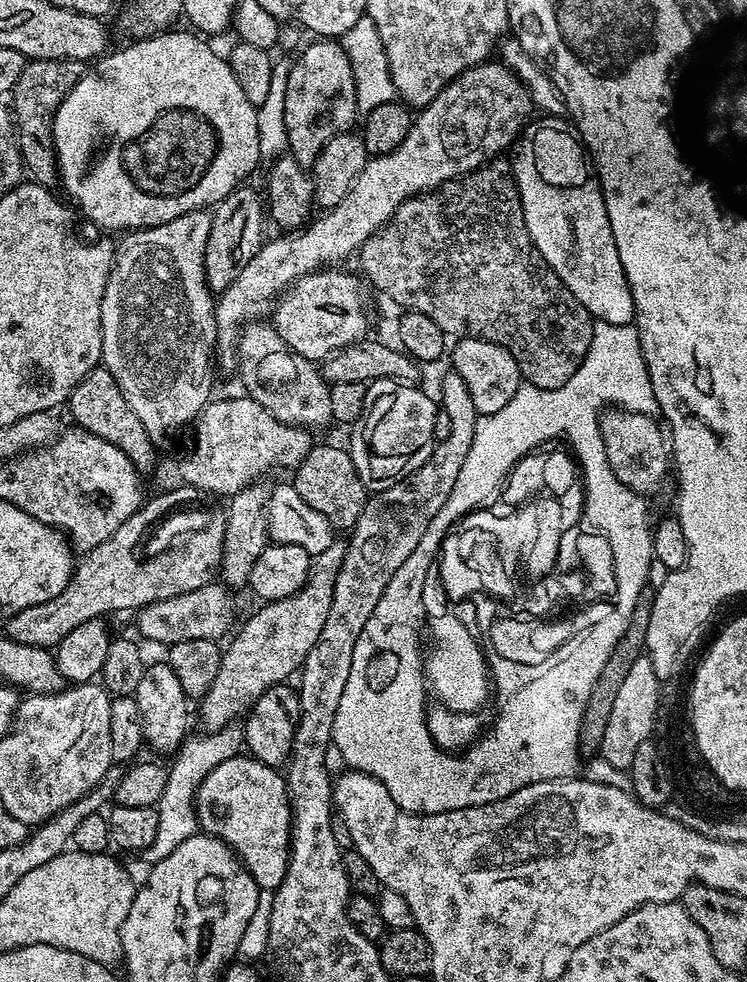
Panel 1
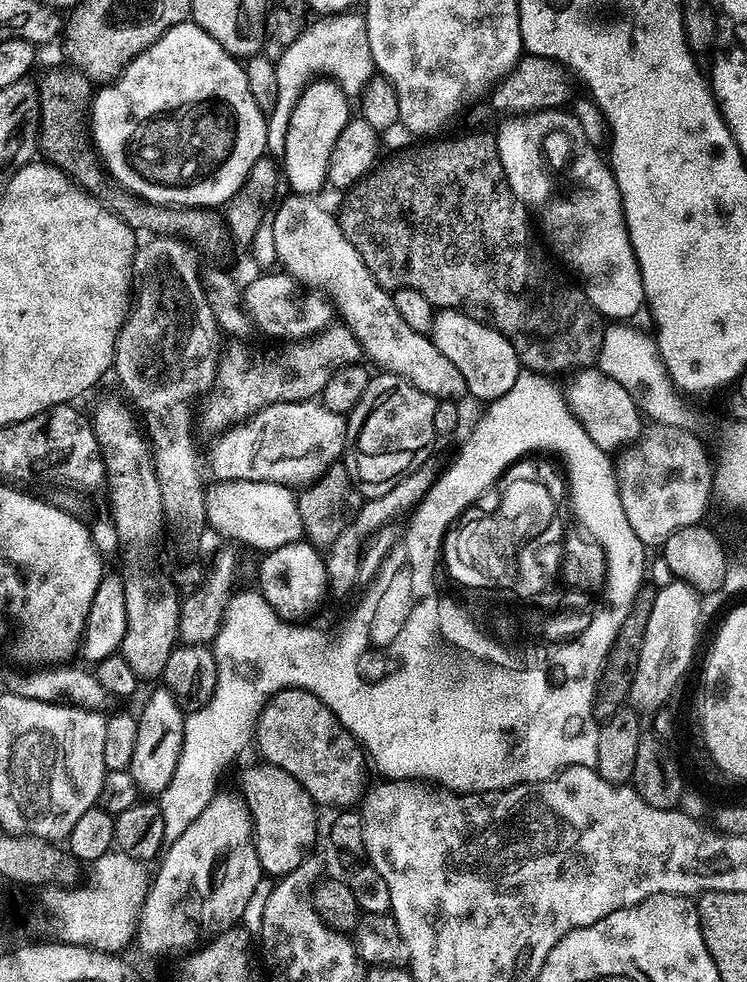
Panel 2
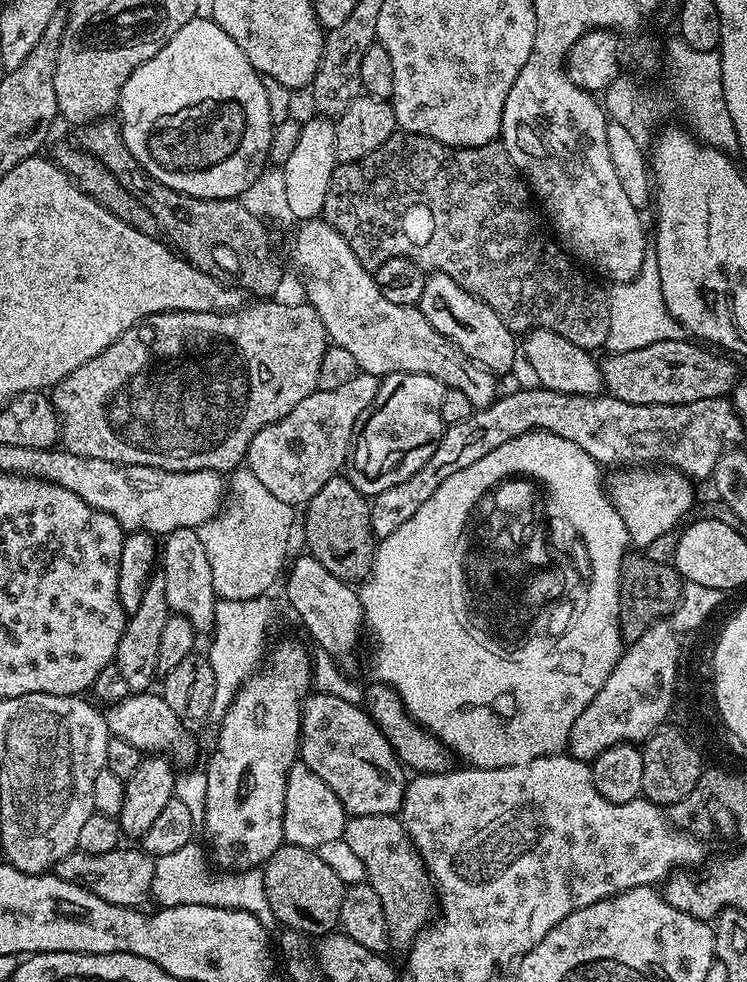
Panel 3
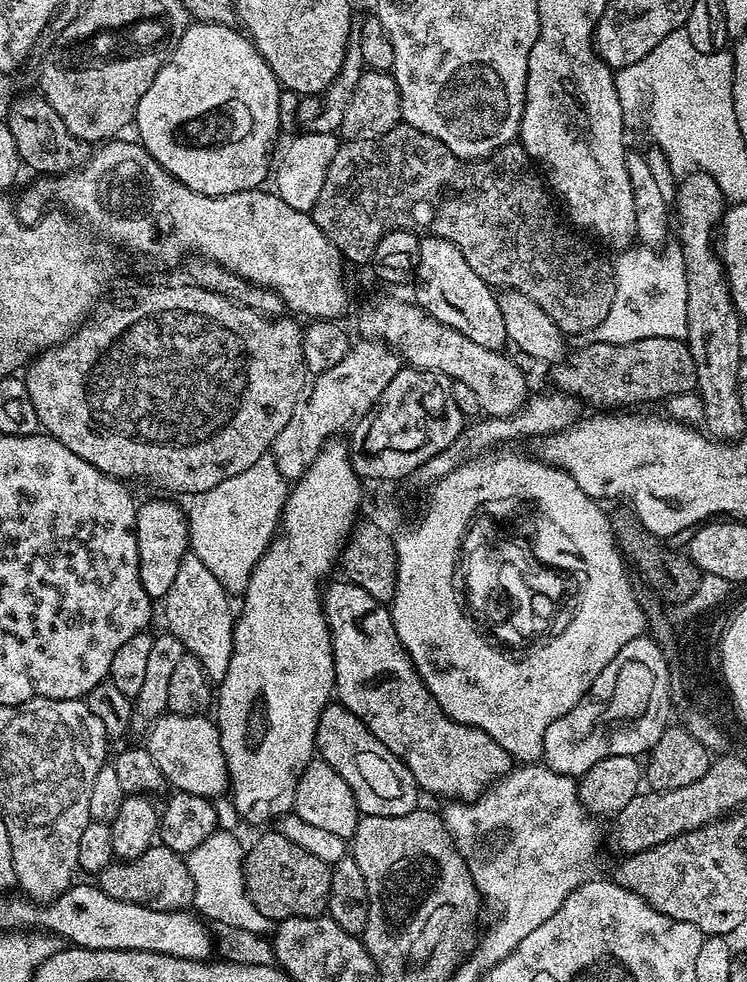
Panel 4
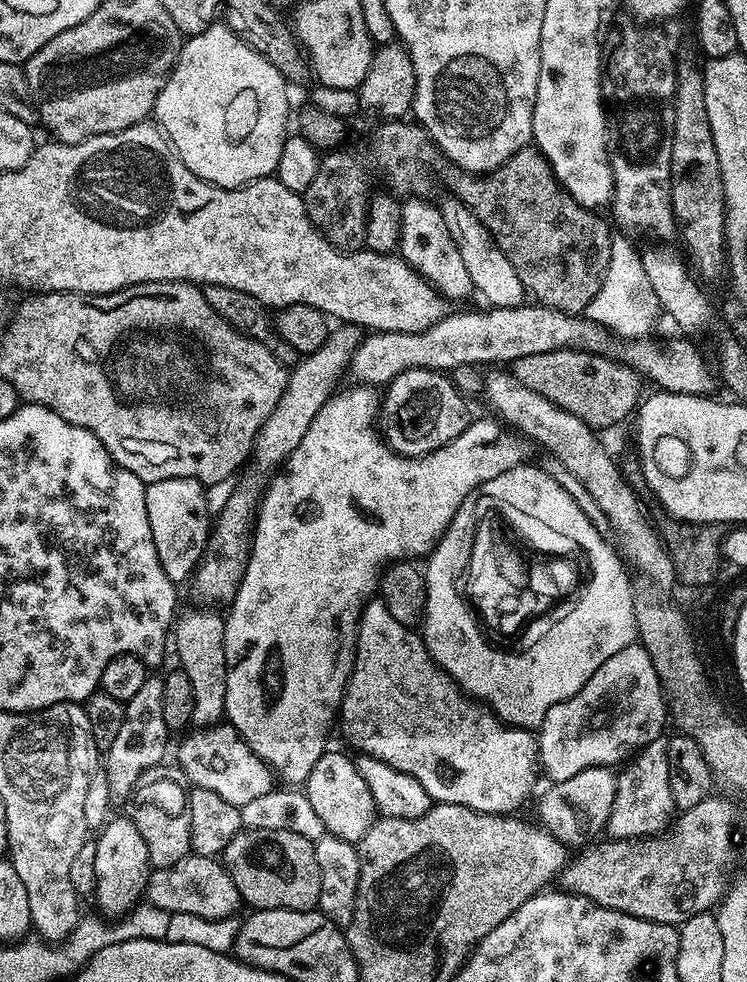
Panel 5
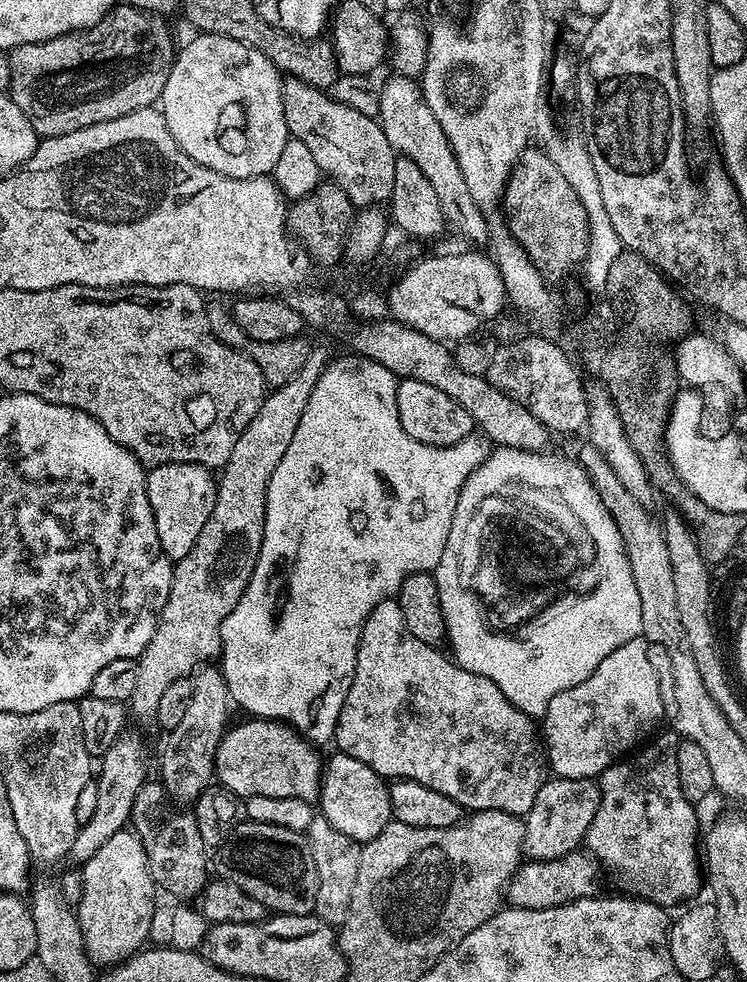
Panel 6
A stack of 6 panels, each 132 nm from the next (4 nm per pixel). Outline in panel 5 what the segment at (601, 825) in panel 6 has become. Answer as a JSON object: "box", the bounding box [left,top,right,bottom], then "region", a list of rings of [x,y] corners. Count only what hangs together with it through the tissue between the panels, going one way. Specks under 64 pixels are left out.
{"box":[606,739,677,840],"region":[[[667,739],[650,742],[619,769],[614,810],[610,812],[606,829],[609,837],[635,840],[641,836],[654,836],[673,823],[677,806],[674,794],[670,794],[670,762],[666,762],[667,749]]]}

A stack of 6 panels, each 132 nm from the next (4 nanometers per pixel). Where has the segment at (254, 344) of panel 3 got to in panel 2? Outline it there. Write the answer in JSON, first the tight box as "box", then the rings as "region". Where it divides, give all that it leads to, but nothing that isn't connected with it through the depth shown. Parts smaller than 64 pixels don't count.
{"box":[204,322,362,433],"region":[[[333,322],[307,338],[281,344],[284,345],[277,352],[256,356],[253,360],[244,352],[236,352],[233,356],[221,355],[216,366],[214,387],[207,393],[208,405],[204,408],[204,424],[210,431],[223,433],[243,424],[266,406],[283,400],[298,402],[319,397],[334,370],[357,363],[362,356],[359,342],[343,322]]]}

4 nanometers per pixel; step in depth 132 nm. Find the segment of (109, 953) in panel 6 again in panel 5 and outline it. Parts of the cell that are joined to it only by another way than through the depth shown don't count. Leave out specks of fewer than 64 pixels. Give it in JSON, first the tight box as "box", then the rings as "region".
{"box":[94,814,150,918],"region":[[[127,814],[113,815],[112,819],[99,829],[95,842],[98,855],[94,862],[96,875],[94,900],[100,903],[101,913],[113,912],[111,915],[119,918],[141,899],[145,891],[150,875],[146,842],[142,840],[138,826],[134,826],[134,822]]]}

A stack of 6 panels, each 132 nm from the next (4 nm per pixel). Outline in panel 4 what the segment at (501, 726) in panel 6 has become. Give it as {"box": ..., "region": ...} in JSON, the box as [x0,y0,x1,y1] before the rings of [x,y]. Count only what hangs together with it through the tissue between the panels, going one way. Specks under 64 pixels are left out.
{"box":[322,578,514,802],"region":[[[340,578],[340,581],[337,582],[337,584],[329,583],[327,587],[323,589],[322,592],[322,607],[324,609],[324,617],[328,620],[328,629],[330,630],[330,634],[332,635],[332,653],[334,654],[334,674],[336,675],[336,691],[334,693],[335,699],[339,701],[339,703],[344,705],[344,708],[346,710],[350,710],[352,713],[354,713],[355,716],[358,717],[362,723],[368,727],[370,730],[370,734],[374,734],[374,738],[378,738],[378,742],[382,742],[382,746],[386,746],[386,750],[390,750],[390,754],[394,754],[400,761],[402,761],[405,766],[410,770],[410,774],[412,777],[416,779],[417,785],[421,789],[424,788],[428,792],[433,792],[436,796],[448,796],[444,798],[451,798],[453,801],[456,802],[471,802],[476,799],[477,796],[480,796],[482,793],[487,792],[489,788],[492,787],[493,784],[496,783],[497,780],[501,780],[504,776],[507,776],[510,769],[513,767],[514,761],[511,756],[508,755],[508,752],[506,750],[502,750],[502,746],[498,746],[498,742],[494,742],[494,738],[490,738],[490,734],[486,734],[482,730],[478,730],[477,728],[471,728],[470,726],[466,726],[465,724],[459,724],[458,722],[454,722],[447,714],[441,710],[441,708],[438,706],[438,702],[434,697],[432,697],[428,693],[428,687],[424,685],[422,682],[422,678],[419,674],[416,672],[416,668],[412,665],[412,659],[408,657],[408,651],[405,650],[402,645],[400,645],[400,639],[398,638],[398,634],[394,630],[394,622],[392,621],[392,614],[389,608],[389,605],[387,603],[375,600],[374,598],[370,598],[370,594],[366,594],[366,590],[362,590],[362,586],[358,586],[357,584],[350,584],[348,583],[347,579]]]}

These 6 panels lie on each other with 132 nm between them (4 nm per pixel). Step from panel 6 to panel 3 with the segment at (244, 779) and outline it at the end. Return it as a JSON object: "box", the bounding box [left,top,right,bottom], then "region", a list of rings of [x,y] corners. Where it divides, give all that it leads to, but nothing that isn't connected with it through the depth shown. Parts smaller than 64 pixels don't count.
{"box":[106,691,196,766],"region":[[[155,691],[130,694],[122,702],[107,705],[106,719],[108,731],[112,736],[122,738],[122,742],[130,742],[142,754],[167,754],[177,765],[188,766],[196,756],[196,744],[187,732],[185,721],[176,717],[174,710],[166,706],[163,695]]]}

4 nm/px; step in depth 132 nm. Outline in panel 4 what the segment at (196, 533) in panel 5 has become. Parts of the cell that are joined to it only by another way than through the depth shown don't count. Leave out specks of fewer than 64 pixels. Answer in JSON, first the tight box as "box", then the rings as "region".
{"box":[136,500,189,598],"region":[[[150,500],[136,510],[136,537],[138,538],[138,574],[146,594],[163,598],[170,590],[182,558],[189,555],[188,517],[183,507],[168,500]]]}

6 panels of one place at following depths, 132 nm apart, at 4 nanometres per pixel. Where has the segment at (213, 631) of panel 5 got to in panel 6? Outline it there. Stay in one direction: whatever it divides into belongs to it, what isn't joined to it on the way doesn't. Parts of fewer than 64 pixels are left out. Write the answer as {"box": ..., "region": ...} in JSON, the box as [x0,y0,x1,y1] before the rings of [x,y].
{"box":[159,662,230,806],"region":[[[208,662],[197,668],[190,679],[190,706],[182,722],[178,722],[178,726],[174,726],[174,730],[167,733],[168,741],[165,742],[164,753],[160,756],[159,779],[164,785],[165,793],[169,797],[172,795],[180,806],[195,805],[204,789],[213,783],[216,748],[230,724],[230,697],[223,671],[215,663]]]}

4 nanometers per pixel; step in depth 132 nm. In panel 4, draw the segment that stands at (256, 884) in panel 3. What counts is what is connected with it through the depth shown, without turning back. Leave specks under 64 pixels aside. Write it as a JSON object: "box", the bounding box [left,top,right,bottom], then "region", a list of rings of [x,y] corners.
{"box":[185,828,274,936],"region":[[[223,828],[212,832],[210,838],[206,838],[200,846],[187,853],[185,860],[195,886],[193,907],[207,921],[241,927],[242,930],[266,936],[273,931],[274,922],[259,913],[245,890],[245,855],[245,845],[242,846],[236,835]]]}

